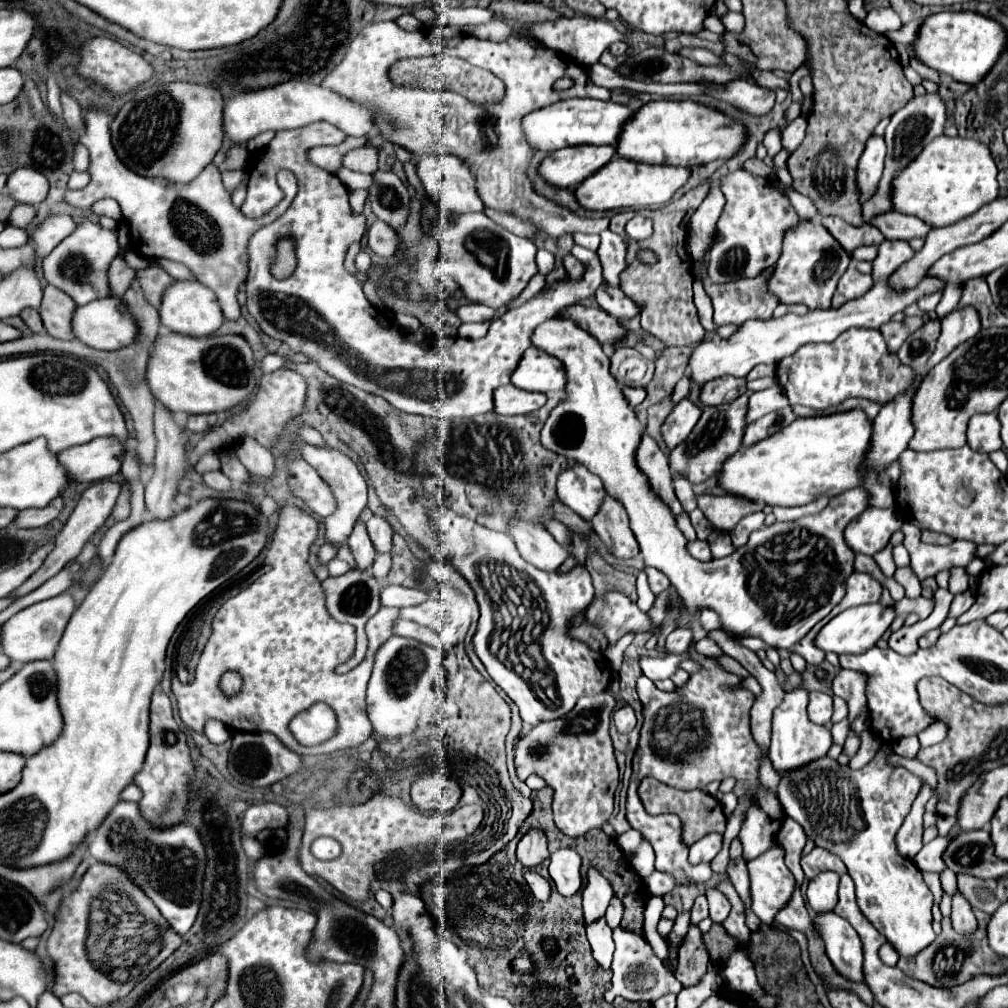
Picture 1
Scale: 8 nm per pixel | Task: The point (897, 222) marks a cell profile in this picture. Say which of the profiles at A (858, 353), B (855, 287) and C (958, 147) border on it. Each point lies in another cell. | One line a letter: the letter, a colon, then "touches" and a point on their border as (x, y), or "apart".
A: apart
B: apart
C: touches (915, 215)

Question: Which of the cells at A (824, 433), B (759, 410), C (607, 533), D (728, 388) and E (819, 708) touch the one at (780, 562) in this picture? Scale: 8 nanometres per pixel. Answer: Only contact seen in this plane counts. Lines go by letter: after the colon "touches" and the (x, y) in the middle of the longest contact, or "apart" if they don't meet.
A: touches (844, 491)
B: apart
C: touches (628, 520)
D: apart
E: apart

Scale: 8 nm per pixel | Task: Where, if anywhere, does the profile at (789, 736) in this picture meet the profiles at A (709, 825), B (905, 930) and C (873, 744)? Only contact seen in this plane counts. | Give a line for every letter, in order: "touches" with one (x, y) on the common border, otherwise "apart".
A: apart
B: touches (803, 765)
C: apart

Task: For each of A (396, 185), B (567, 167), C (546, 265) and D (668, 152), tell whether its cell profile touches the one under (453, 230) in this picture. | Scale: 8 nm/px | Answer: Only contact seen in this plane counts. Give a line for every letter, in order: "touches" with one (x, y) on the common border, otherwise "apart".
A: apart
B: apart
C: touches (535, 261)
D: apart

